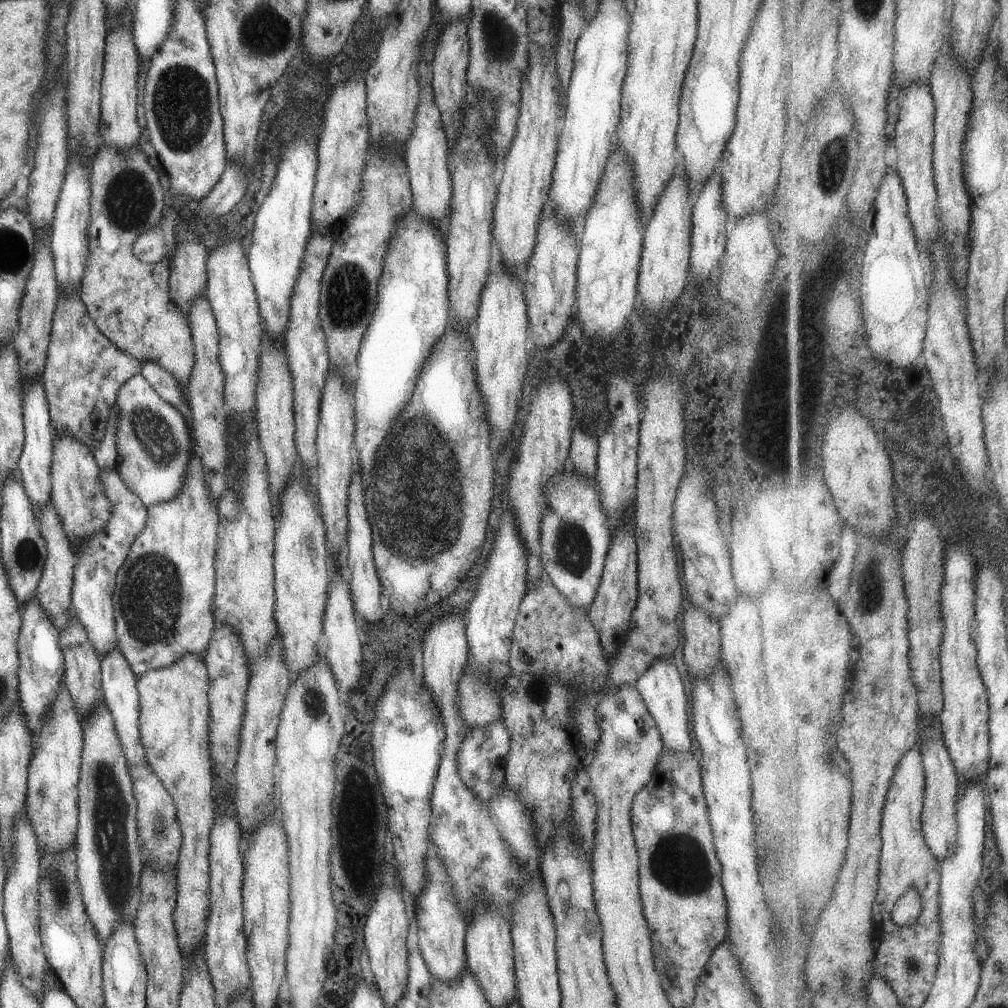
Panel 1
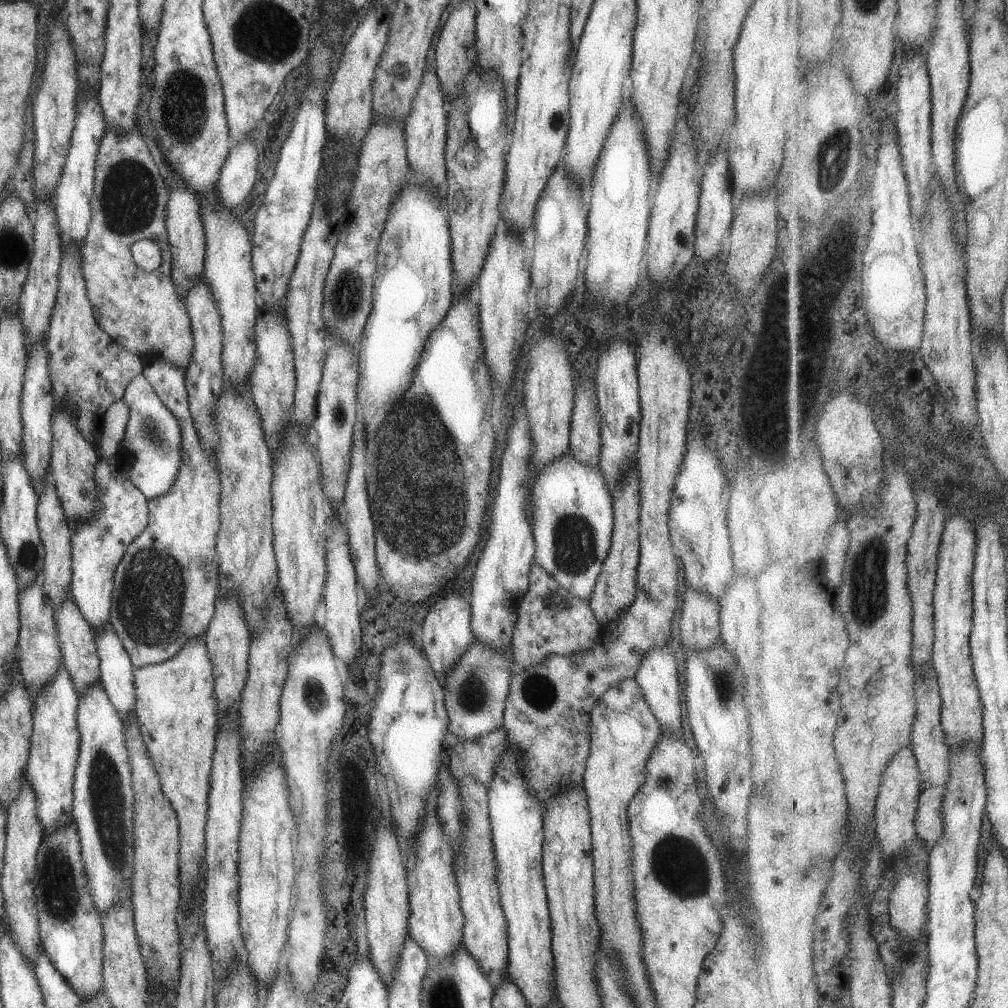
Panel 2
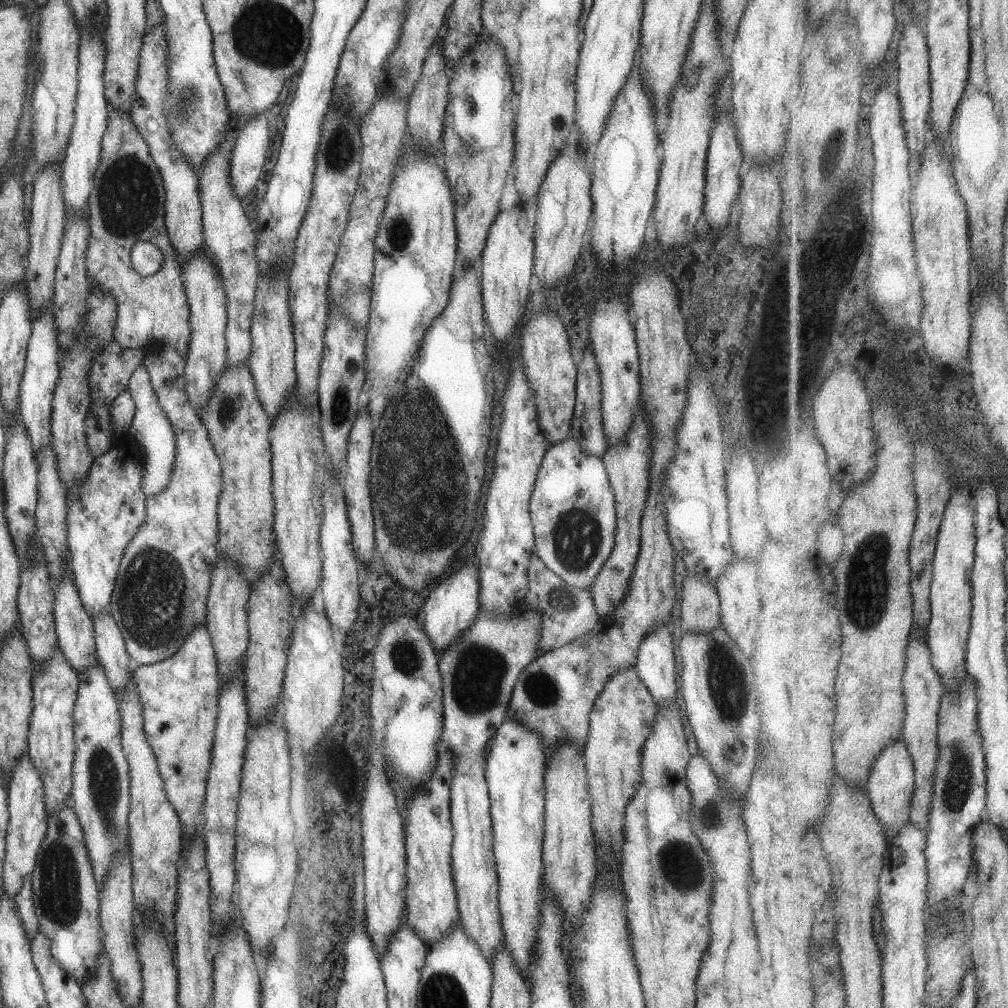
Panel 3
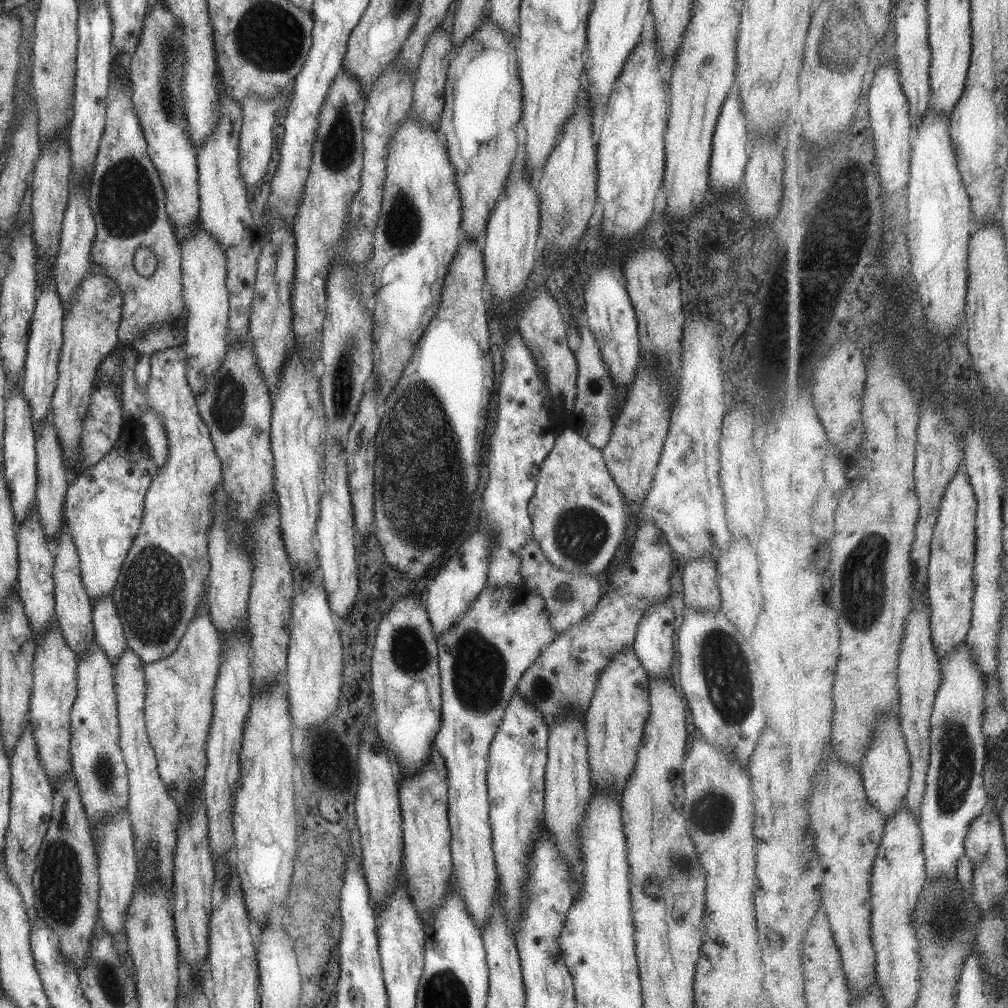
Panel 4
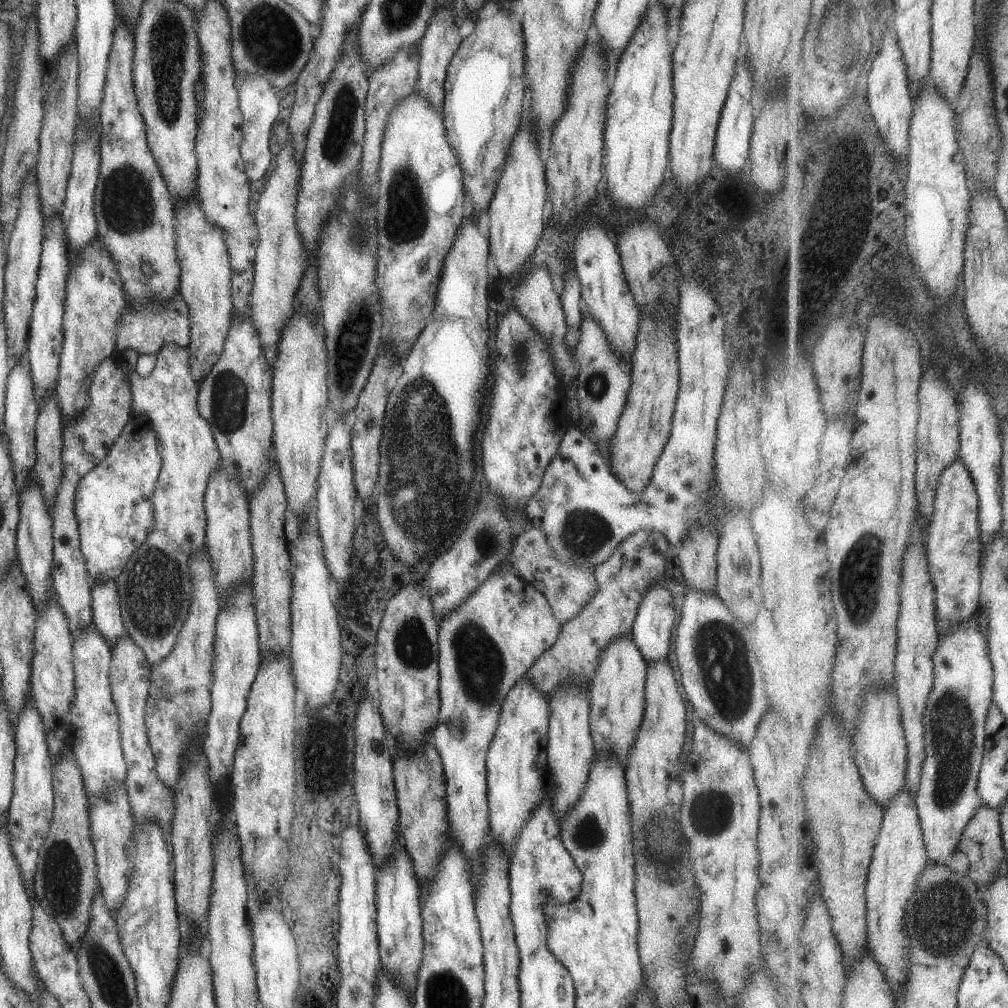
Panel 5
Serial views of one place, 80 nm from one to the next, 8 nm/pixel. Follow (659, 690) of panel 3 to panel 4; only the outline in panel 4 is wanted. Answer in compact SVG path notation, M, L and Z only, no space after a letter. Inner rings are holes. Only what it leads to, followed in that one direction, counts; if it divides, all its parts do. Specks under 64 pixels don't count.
M658 601L643 613L636 628L632 651L649 679L667 679L673 660L673 612Z

